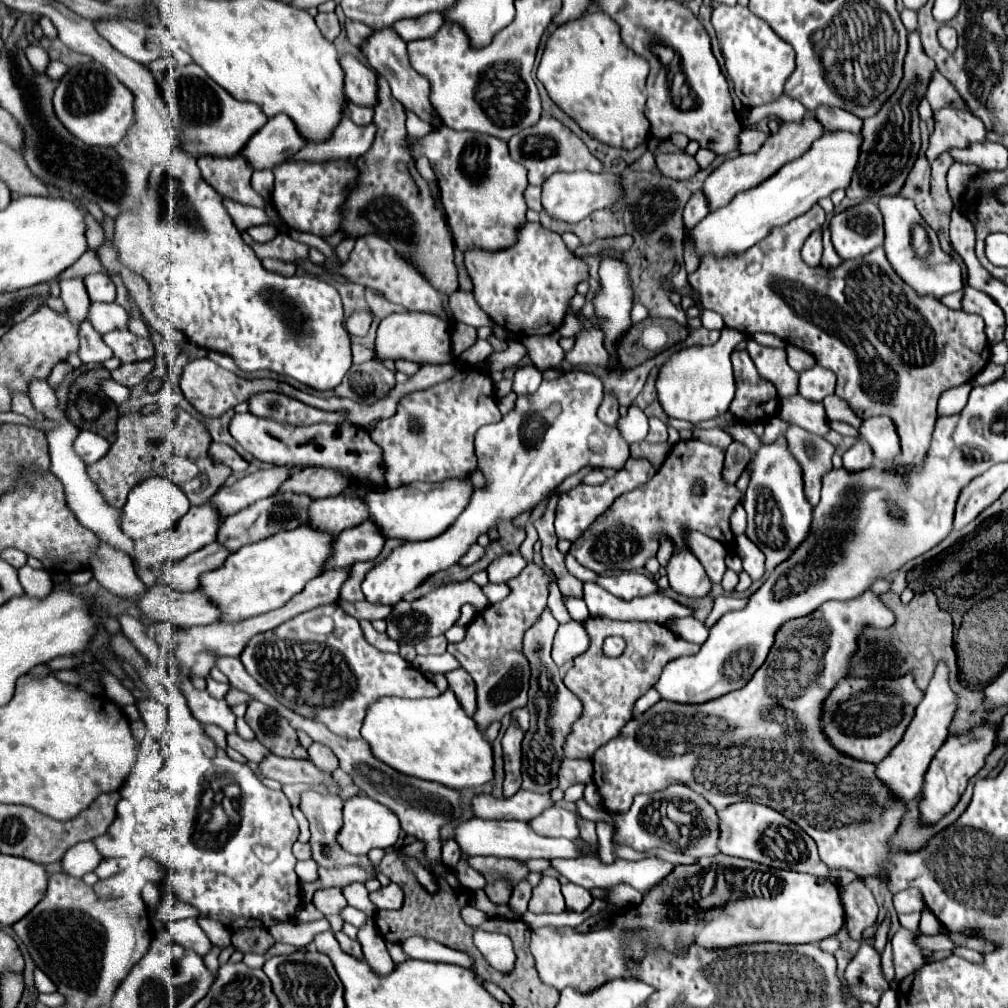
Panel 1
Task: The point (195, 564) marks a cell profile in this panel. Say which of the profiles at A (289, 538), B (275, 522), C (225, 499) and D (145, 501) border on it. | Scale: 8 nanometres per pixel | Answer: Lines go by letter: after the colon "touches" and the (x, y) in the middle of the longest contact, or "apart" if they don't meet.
A: touches (212, 570)
B: touches (223, 546)
C: apart
D: apart

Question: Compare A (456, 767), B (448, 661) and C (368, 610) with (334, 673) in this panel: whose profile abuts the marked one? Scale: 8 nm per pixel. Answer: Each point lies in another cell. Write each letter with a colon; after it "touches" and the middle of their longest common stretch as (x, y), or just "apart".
A: touches (393, 695)
B: touches (416, 666)
C: touches (346, 613)

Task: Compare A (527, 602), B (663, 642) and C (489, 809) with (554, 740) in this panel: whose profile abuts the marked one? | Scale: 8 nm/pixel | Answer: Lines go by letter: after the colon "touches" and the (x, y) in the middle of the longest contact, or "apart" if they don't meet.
A: touches (527, 658)
B: touches (577, 719)
C: touches (534, 792)

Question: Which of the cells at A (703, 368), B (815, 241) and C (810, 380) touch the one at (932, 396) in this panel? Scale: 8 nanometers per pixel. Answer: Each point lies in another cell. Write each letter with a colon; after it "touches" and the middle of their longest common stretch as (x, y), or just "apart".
A: touches (736, 330)
B: touches (802, 246)
C: touches (832, 373)

